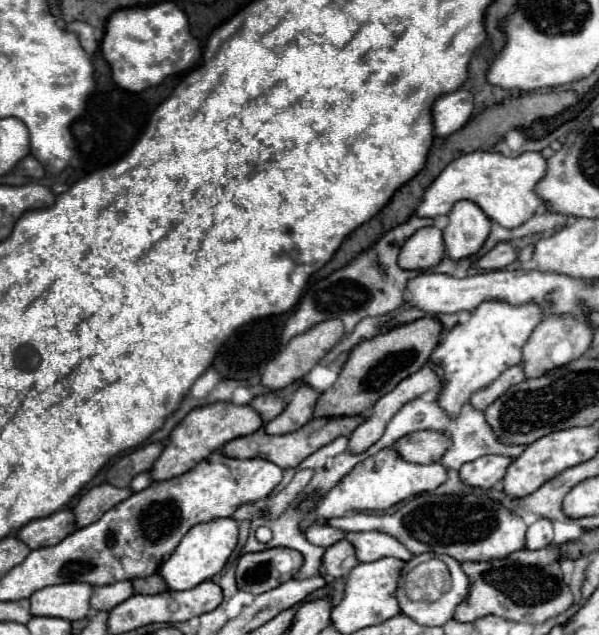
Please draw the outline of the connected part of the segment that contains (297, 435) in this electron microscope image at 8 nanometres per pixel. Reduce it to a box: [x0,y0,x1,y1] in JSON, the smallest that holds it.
[221,416,363,468]

